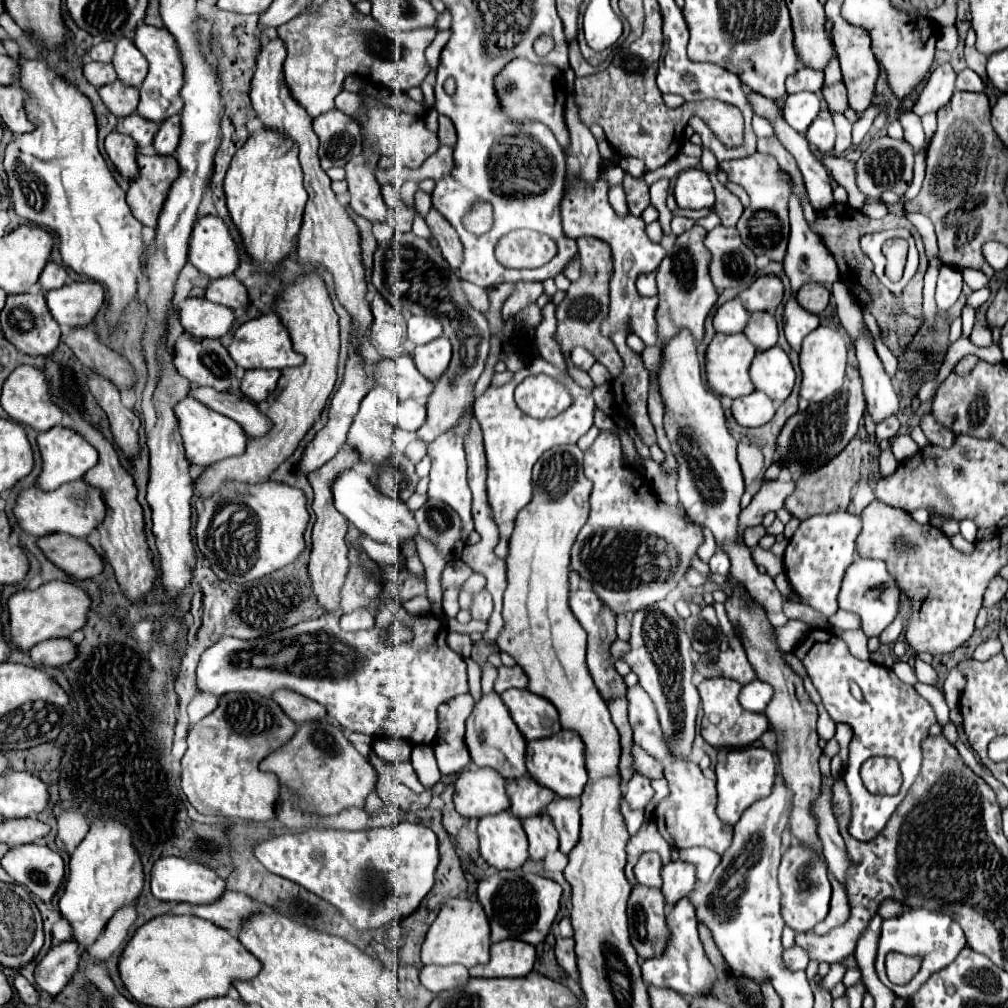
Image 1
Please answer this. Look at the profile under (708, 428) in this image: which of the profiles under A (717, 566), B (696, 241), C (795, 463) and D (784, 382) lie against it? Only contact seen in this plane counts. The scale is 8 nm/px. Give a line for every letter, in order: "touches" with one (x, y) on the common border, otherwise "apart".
A: touches (728, 558)
B: touches (678, 333)
C: apart
D: apart

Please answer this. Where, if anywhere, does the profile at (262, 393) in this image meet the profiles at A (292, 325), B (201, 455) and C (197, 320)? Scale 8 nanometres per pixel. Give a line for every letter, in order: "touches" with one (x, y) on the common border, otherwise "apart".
A: touches (273, 390)
B: apart
C: apart

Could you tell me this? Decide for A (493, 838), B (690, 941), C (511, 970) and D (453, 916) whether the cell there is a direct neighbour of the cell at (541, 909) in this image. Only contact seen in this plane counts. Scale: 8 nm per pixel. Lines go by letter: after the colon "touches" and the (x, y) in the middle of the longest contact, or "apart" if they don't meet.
A: touches (507, 869)
B: apart
C: touches (514, 938)
D: touches (486, 916)

